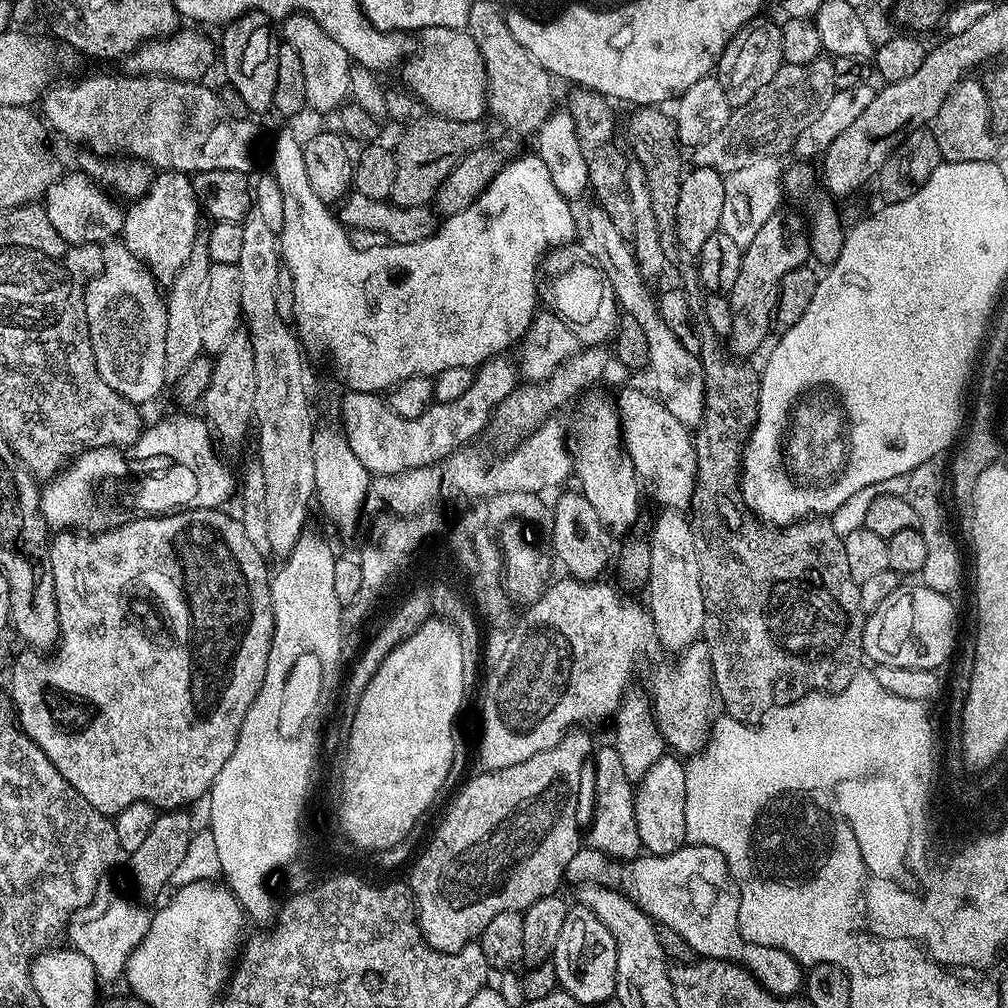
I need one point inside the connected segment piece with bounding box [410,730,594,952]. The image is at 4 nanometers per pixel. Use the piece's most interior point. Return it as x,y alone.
507,839

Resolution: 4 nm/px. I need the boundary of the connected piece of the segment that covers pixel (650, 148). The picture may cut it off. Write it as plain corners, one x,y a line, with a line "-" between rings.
640,106
628,120
628,144
632,147
635,163
640,165
646,174
646,186
650,186
650,206
654,209
654,218
658,218
658,234
662,237
662,250
668,257
675,257
675,252
681,251
678,236
676,234
676,215
678,214
678,190
682,173
686,165
680,161
682,145
676,133
676,121
671,115
664,113
665,109
660,106

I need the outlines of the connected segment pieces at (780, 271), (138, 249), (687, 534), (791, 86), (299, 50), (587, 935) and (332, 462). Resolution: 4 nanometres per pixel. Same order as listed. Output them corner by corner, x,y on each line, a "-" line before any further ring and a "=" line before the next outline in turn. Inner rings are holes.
781,210
758,230
750,246
743,249
741,269
731,286
728,301
731,306
729,351
736,356
754,353
771,333
773,304
777,298
778,282
790,270
803,268
810,260
810,236
804,220
796,212
=
161,171
146,190
144,196
136,198
124,213
122,242
140,260
140,263
152,273
157,285
168,286
172,279
186,266
191,258
192,248
198,244
196,238
196,212
198,201
192,191
191,179
183,172
=
664,508
661,516
652,524
652,533
646,536
650,546
650,574
646,591
648,600
646,607
652,614
652,625
656,631
655,643
664,648
683,650
689,644
695,644
701,639
704,630
704,595
700,585
698,570
698,554
694,554
694,534
692,521
683,511
674,508
=
821,58
805,64
781,64
778,74
774,74
774,78
770,78
770,82
766,82
766,86
762,86
762,90
758,90
758,94
754,94
750,102
733,107
726,126
722,126
722,130
718,130
714,138
702,142
694,149
691,153
693,160
691,163
698,168
713,168
722,174
727,174
734,170
742,170
742,166
750,166
750,162
763,156
783,157
784,152
791,151
802,131
826,110
826,102
834,98
836,90
831,59
=
296,12
292,16
284,17
282,27
284,27
283,43
294,46
294,51
302,62
302,74
306,77
307,107
313,108
316,112
335,113
350,96
350,76
353,65
350,63
350,57
346,54
346,50
342,50
342,46
338,46
338,42
334,42
334,38
330,38
330,34
326,34
326,30
322,30
322,26
318,26
318,22
314,22
314,18
310,18
305,12
=
569,907
562,934
558,934
558,946
550,961
556,971
557,985
585,1006
598,1006
603,1000
611,1000
616,994
616,967
618,954
616,943
602,926
602,922
588,908
=
317,427
313,433
313,454
316,492
315,499
328,512
328,516
344,532
352,532
360,520
360,507
368,496
369,472
350,450
343,431
339,427

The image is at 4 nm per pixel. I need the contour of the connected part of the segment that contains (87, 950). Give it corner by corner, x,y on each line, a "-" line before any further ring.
100,883
91,902
69,916
66,925
67,943
88,959
100,982
119,981
123,977
130,954
138,946
152,921
149,909
144,909
147,907
143,903
135,899
127,900
114,885
108,883

